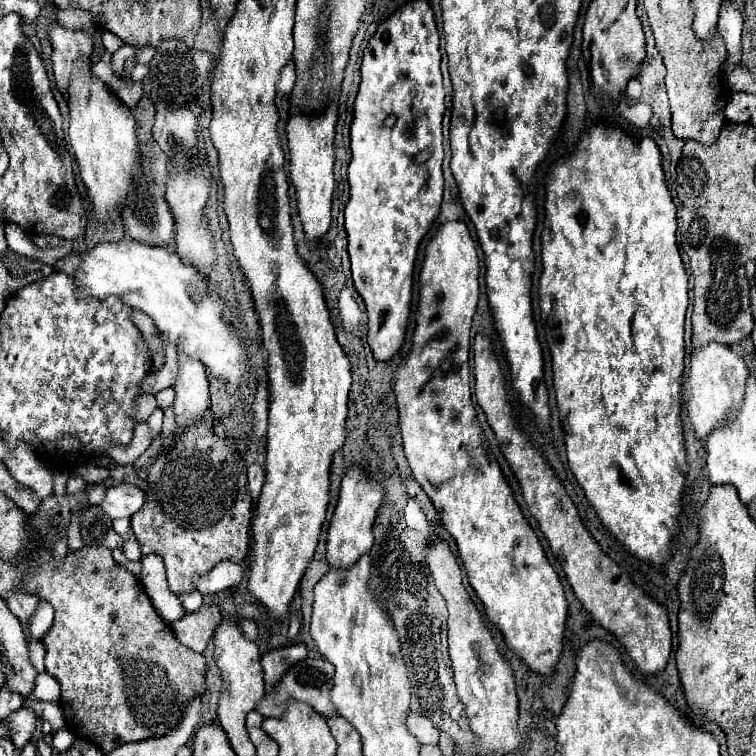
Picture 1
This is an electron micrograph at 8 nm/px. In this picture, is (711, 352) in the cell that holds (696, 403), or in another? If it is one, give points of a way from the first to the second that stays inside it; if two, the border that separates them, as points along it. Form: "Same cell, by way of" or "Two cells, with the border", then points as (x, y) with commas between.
Same cell, by way of (707, 377)

